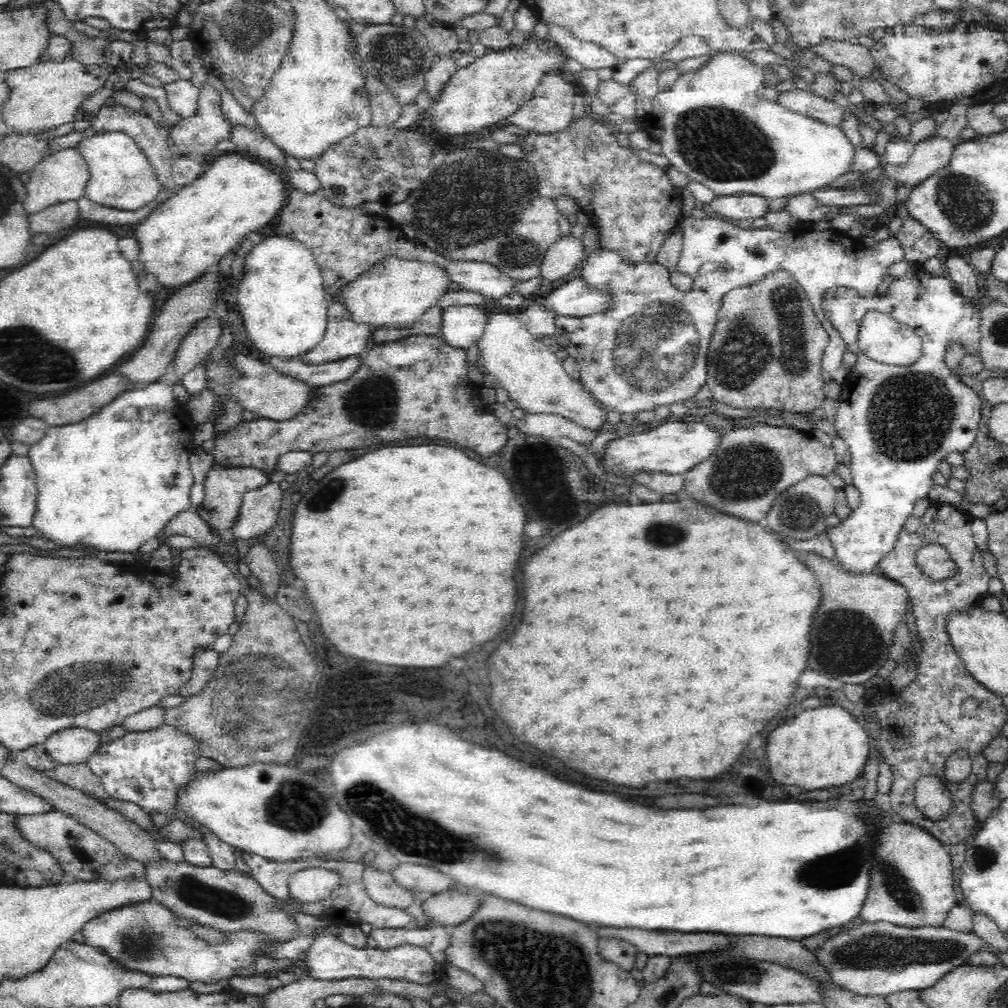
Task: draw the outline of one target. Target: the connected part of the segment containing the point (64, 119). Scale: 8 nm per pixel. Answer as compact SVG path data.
M45 54L37 63L22 69L9 70L2 74L11 86L10 98L1 108L3 120L9 128L22 132L43 132L72 124L74 115L83 100L88 100L116 74L119 66L90 65L74 60L71 55L56 61Z

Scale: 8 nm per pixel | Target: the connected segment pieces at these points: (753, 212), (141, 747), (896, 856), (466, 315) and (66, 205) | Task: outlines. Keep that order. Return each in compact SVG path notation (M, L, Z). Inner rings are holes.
M747 195L716 197L708 205L718 212L720 216L726 216L728 220L736 223L739 220L764 217L768 200L764 197Z
M161 726L145 732L128 732L115 742L100 744L87 761L87 766L98 775L104 784L104 789L114 799L138 804L147 813L156 810L167 814L175 800L175 789L184 785L187 779L191 778L190 774L194 774L193 763L196 758L193 742L188 736L174 728Z
M886 818L885 824L887 827L881 836L880 848L876 852L876 862L871 872L869 897L866 898L858 920L872 923L887 922L897 927L911 929L942 927L950 910L958 904L952 887L952 867L948 847L943 846L926 831L902 822L900 818L898 821Z
M450 306L444 309L441 335L454 348L477 344L488 322L488 314L478 306Z
M77 201L61 202L31 214L29 216L30 231L38 234L57 234L66 226L74 224L79 217Z

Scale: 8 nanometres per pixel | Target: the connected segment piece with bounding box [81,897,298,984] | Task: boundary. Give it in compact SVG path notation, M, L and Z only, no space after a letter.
M152 897L105 912L87 922L81 932L87 945L100 950L126 971L150 977L176 977L187 983L216 984L220 980L236 978L244 970L256 966L258 960L278 960L268 948L288 943L298 934L294 917L288 915L288 921L294 925L288 930L288 936L266 934L249 926L217 930L201 924L196 918L178 914Z

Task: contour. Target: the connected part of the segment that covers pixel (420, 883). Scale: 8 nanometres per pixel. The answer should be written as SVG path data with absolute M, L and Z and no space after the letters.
M401 863L390 871L390 877L400 887L417 892L432 892L436 894L444 889L457 886L456 882L434 868L418 864Z

